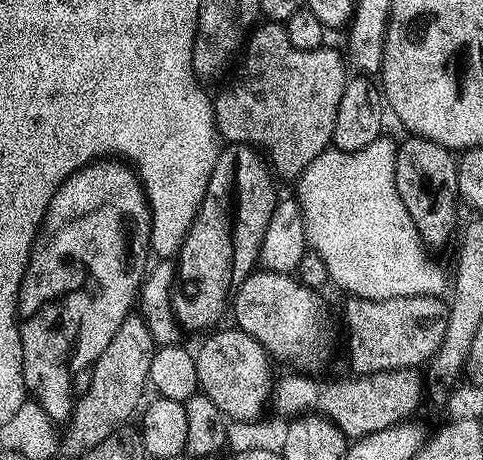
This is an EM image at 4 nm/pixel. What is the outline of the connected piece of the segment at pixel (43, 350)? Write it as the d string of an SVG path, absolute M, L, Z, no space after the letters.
M102 157L86 167L80 167L51 197L51 205L45 211L41 228L37 230L37 240L29 254L29 264L17 294L17 328L23 345L23 377L25 378L26 392L54 421L68 420L73 412L75 396L73 393L73 378L79 369L92 367L101 353L111 344L119 325L134 310L139 299L142 283L145 282L147 268L151 263L151 236L153 234L153 214L149 212L149 200L145 197L145 189L137 177L136 170L128 162L117 157Z

